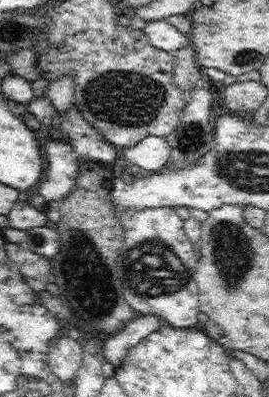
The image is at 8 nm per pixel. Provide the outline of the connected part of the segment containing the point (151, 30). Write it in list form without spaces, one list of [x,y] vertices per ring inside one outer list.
[[[166,19],[148,21],[143,30],[151,45],[169,53],[176,53],[190,41],[188,34],[179,31]]]

